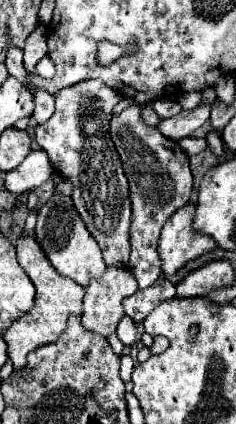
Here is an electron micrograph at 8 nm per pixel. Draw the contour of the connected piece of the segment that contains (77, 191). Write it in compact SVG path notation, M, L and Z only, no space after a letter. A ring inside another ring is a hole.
M100 79L82 81L54 93L56 111L52 119L36 125L34 139L48 153L58 175L72 181L72 201L90 235L98 241L104 263L108 267L128 267L130 255L130 187L122 171L120 157L108 133L112 107L120 101L120 93L104 85Z

